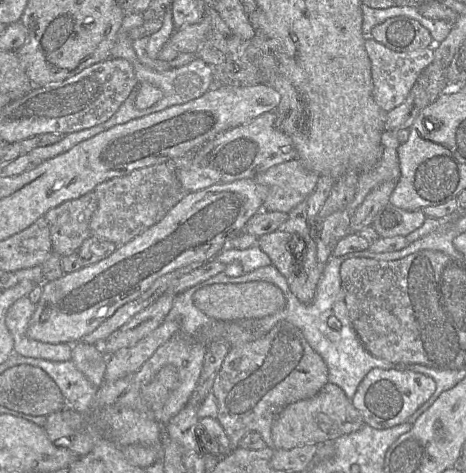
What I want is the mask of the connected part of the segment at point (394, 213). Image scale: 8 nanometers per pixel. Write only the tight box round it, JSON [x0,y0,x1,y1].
[371,203,425,237]

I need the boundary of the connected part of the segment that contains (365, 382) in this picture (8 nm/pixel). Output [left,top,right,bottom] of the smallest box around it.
[351,368,435,429]

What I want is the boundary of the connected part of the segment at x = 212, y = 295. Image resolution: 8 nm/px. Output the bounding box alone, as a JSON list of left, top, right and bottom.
[194,282,286,321]

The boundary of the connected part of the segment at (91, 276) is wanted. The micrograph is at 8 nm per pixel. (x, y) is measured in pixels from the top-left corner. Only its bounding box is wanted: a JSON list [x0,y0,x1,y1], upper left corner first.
[27,178,267,344]

